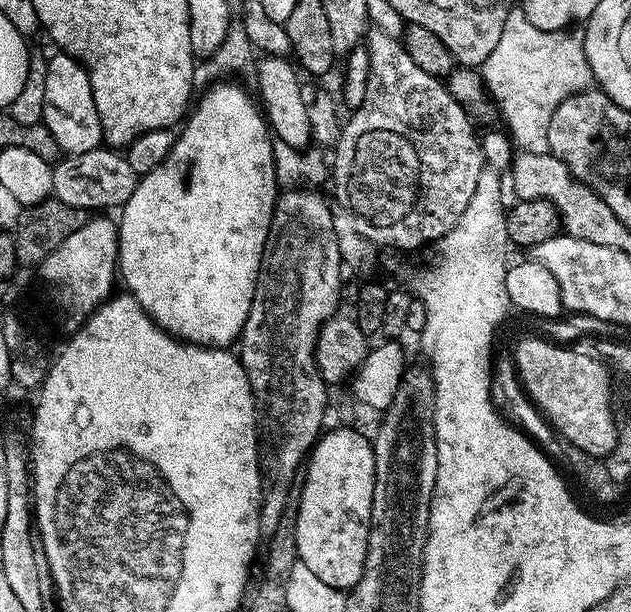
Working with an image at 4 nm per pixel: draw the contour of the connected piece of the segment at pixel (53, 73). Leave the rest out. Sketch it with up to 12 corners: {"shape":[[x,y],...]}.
{"shape":[[48,58],[42,125],[65,155],[104,133],[88,69]]}

